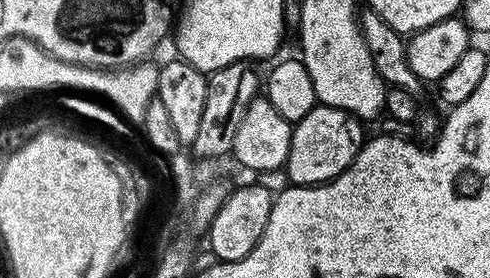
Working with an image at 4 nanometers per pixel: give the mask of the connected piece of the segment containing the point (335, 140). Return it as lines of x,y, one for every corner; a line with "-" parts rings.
321,103
315,105
291,131
291,146
284,166
289,184
324,185
333,177
338,177
354,162
363,147
362,125
363,122
348,111

